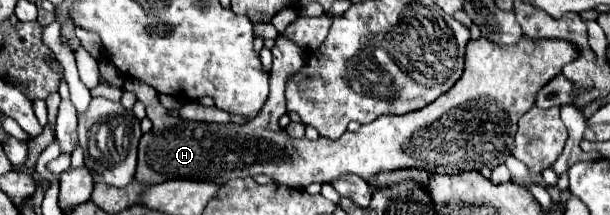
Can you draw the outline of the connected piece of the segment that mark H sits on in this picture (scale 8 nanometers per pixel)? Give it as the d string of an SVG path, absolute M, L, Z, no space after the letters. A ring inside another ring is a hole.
M278 36L272 48L272 56L274 56L274 64L272 64L272 74L270 74L268 102L258 112L258 116L246 124L206 124L206 122L192 122L192 120L172 116L158 102L158 92L154 88L134 78L126 78L124 90L130 90L136 94L136 98L146 106L146 116L152 120L152 126L154 126L150 134L144 134L140 138L136 180L140 184L158 184L170 178L190 178L190 180L200 180L200 182L226 184L230 178L266 174L278 184L292 186L292 188L306 188L312 182L330 184L340 174L348 174L348 172L358 174L360 178L366 180L378 172L392 172L392 170L412 168L412 166L420 170L430 170L436 174L458 174L464 170L482 170L484 166L494 168L512 154L518 118L534 106L538 90L544 84L548 84L554 76L558 76L562 66L572 62L578 56L578 50L574 50L570 42L558 42L558 40L530 42L530 38L526 36L522 36L522 42L518 42L518 46L494 46L492 42L486 42L484 38L472 40L466 46L466 66L464 66L462 78L446 94L430 102L430 106L424 106L414 112L406 112L402 116L376 118L370 124L362 124L356 132L344 132L336 140L326 140L326 138L294 140L276 124L276 114L282 114L282 112L274 110L274 102L284 102L286 78L294 74L294 70L302 68L304 50L298 44L294 44L290 38Z

